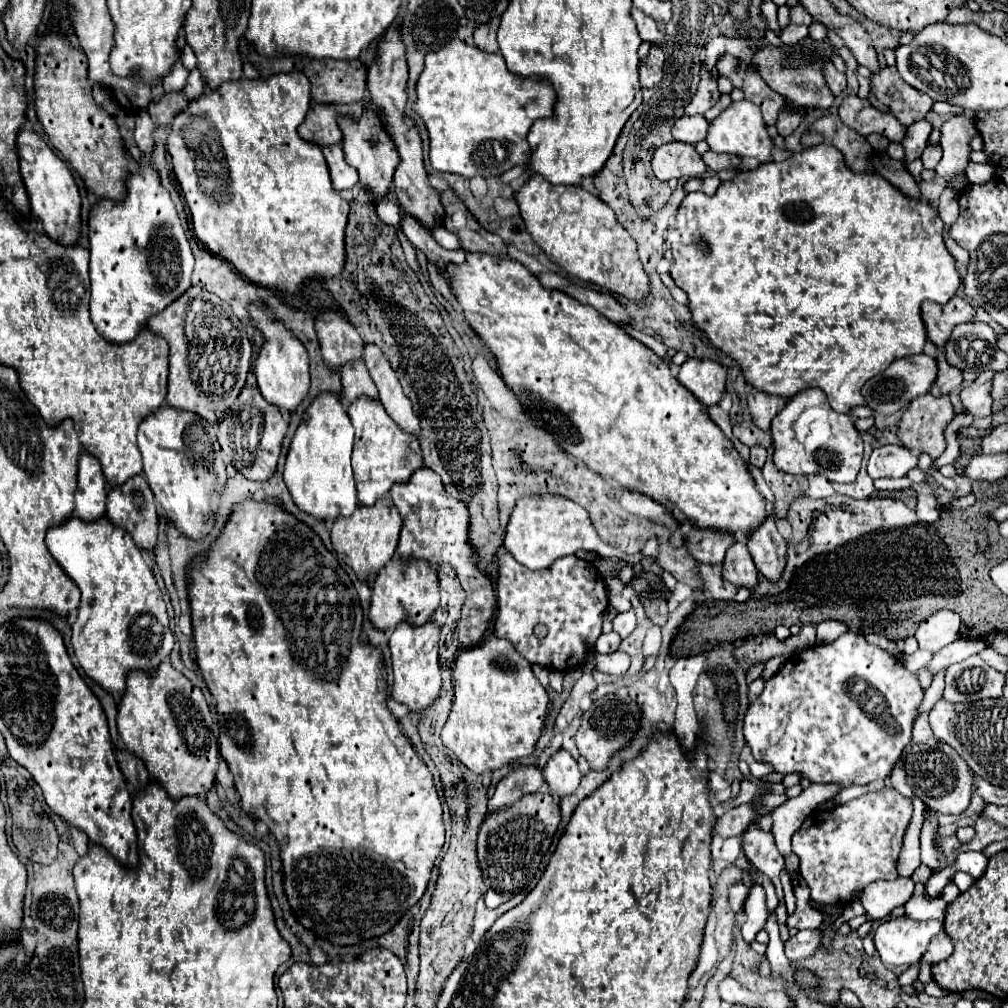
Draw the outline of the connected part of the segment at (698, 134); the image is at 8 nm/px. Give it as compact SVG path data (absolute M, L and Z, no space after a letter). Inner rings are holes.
M684 115L674 123L672 135L676 141L694 145L706 137L706 129L708 129L708 121L704 115L692 115L692 117Z

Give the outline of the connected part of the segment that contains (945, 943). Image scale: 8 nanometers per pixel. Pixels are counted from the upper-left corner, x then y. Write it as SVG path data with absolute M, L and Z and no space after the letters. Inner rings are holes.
M942 931L942 933L938 933L932 941L930 941L930 945L928 945L928 949L926 949L926 953L924 953L924 957L922 957L922 961L920 961L920 981L922 983L928 983L930 981L930 967L934 965L934 963L938 963L938 961L942 961L942 959L946 959L946 957L950 957L950 953L952 953L952 941L950 941L950 937Z

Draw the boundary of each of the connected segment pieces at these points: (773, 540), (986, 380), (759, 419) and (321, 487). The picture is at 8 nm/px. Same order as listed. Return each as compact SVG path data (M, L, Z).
M768 515L764 523L748 535L746 545L756 563L756 569L772 581L780 579L786 561L786 541L776 529L774 515Z
M992 373L978 375L976 381L960 391L960 401L964 405L962 413L968 413L976 419L992 415L992 397L990 397Z
M748 385L748 407L750 407L750 415L752 415L752 421L756 427L768 431L770 421L774 419L774 415L778 411L784 409L784 405L786 405L784 397L772 397L772 395Z
M332 391L320 393L304 411L304 417L292 437L284 465L284 481L290 489L294 503L302 511L326 521L336 517L348 517L358 507L356 485L350 467L352 441L352 423L344 411L340 395Z

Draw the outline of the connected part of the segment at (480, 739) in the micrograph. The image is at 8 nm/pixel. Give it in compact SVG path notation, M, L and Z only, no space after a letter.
M490 635L484 643L471 649L463 650L452 667L454 681L454 701L448 715L448 721L442 729L444 745L454 751L454 755L474 773L494 771L502 765L510 765L522 757L530 757L534 753L534 745L542 733L548 695L540 681L534 677L530 663L512 649L508 641L502 641Z

